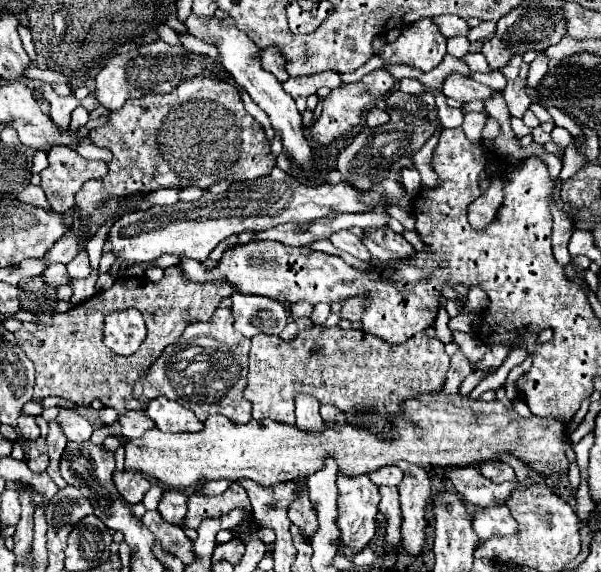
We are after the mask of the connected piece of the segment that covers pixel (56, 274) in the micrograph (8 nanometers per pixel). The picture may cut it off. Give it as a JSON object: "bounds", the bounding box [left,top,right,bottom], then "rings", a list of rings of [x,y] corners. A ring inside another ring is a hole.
{"bounds":[39,263,71,287],"rings":[[[57,263],[57,265],[49,265],[39,277],[43,277],[49,285],[55,283],[55,287],[59,287],[59,285],[67,285],[67,283],[71,281],[71,277],[69,277],[65,265],[59,265],[59,263]]]}

